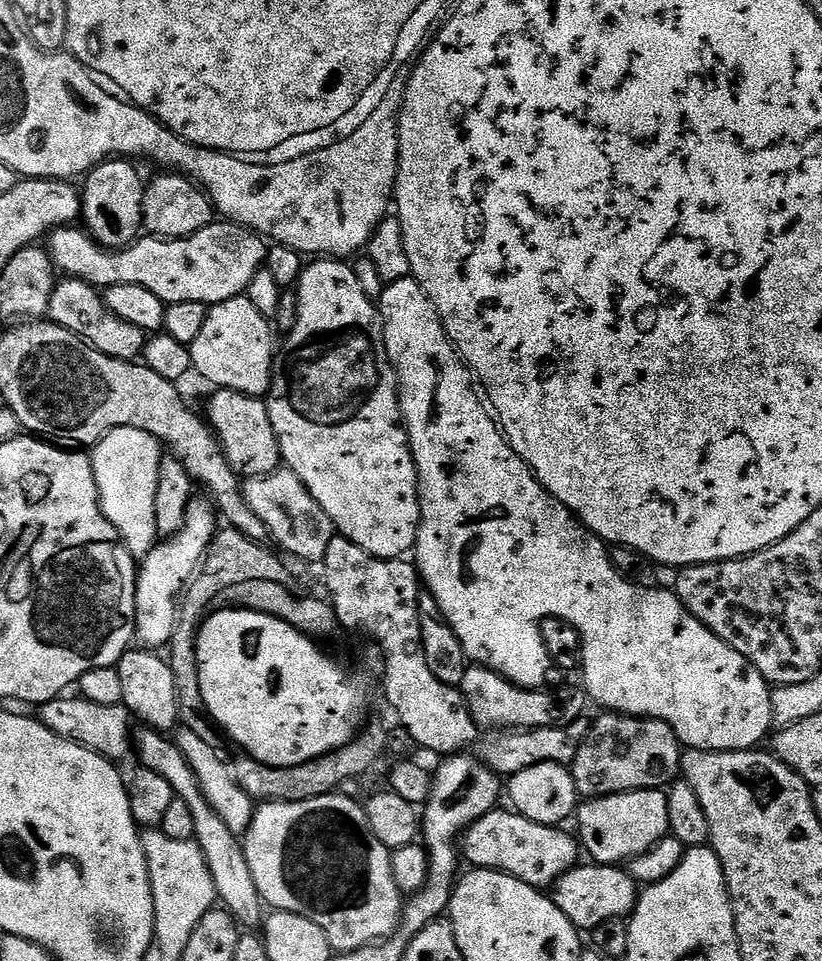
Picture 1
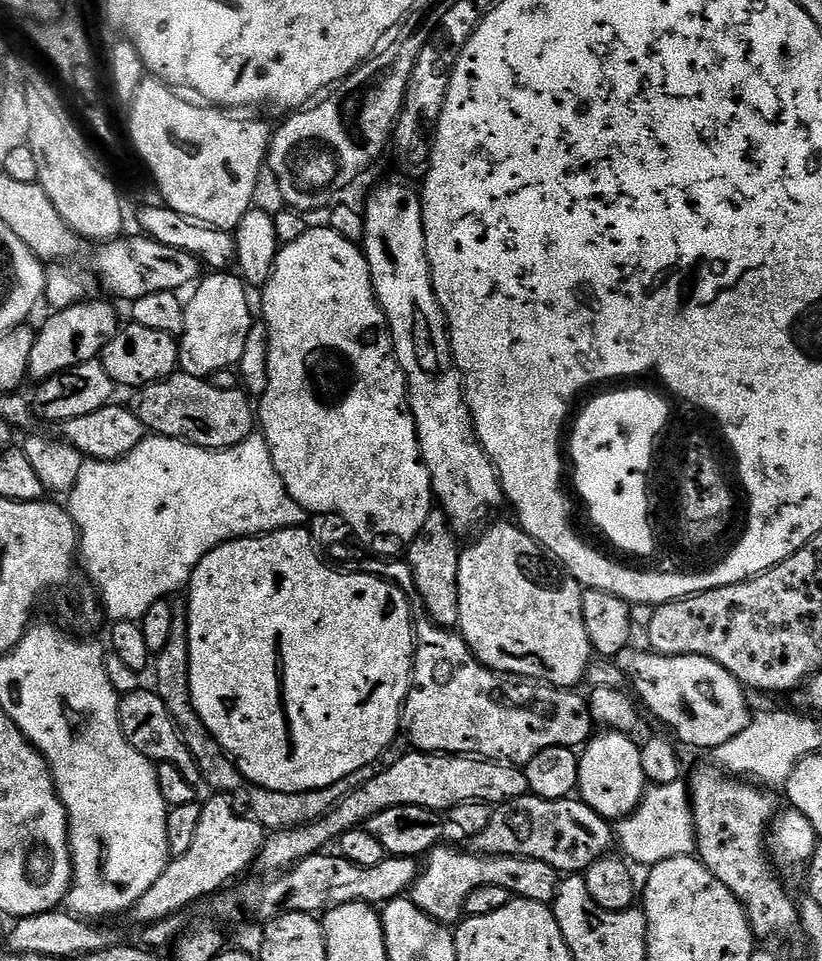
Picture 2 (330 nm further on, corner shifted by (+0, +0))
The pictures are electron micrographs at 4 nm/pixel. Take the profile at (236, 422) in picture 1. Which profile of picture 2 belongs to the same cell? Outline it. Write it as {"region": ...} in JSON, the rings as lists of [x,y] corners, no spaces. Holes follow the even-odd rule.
{"region":[[[183,370],[131,393],[130,407],[149,433],[169,436],[171,440],[187,440],[199,448],[223,450],[242,443],[253,435],[258,424],[253,401],[239,387],[218,390],[207,378],[191,376]]]}

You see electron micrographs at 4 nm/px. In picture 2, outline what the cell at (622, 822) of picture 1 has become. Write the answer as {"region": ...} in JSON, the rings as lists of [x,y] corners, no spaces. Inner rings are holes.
{"region":[[[600,730],[583,745],[579,753],[580,765],[576,783],[579,799],[609,822],[625,820],[642,802],[646,791],[640,744],[632,741],[632,738],[626,732]]]}

